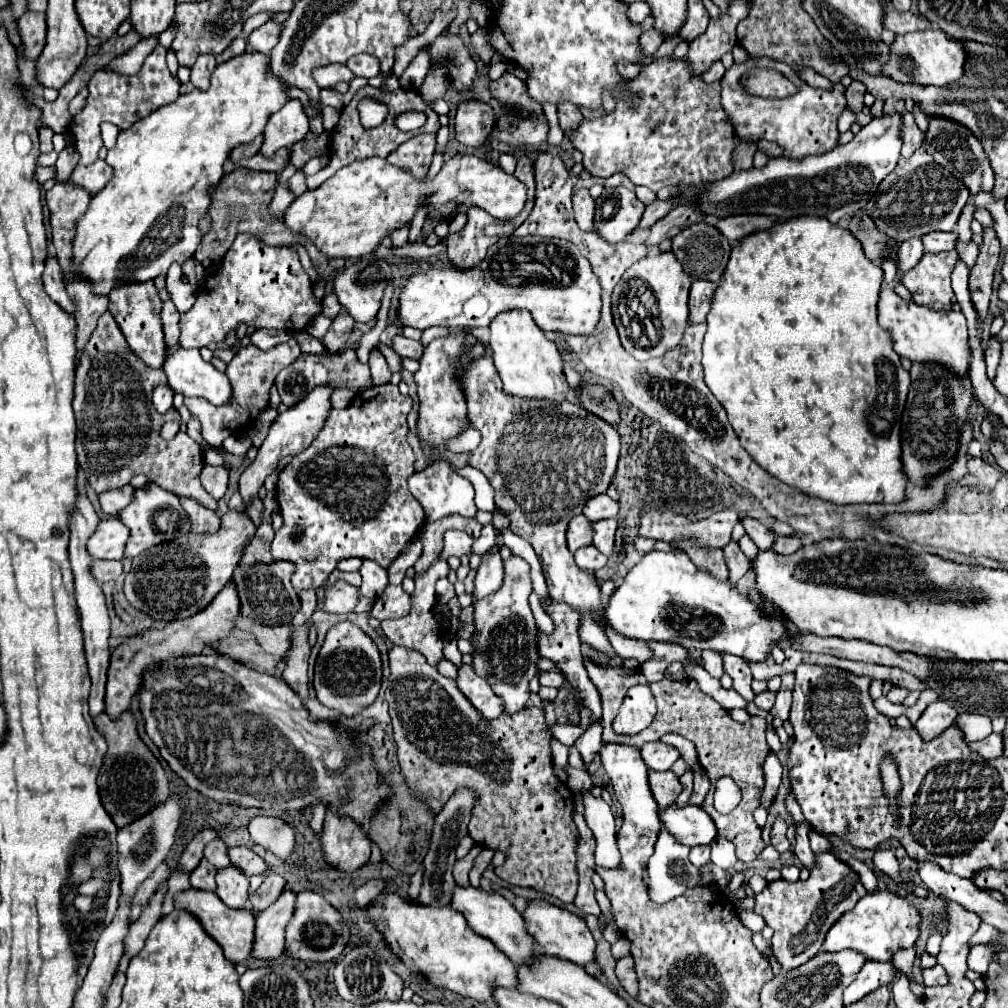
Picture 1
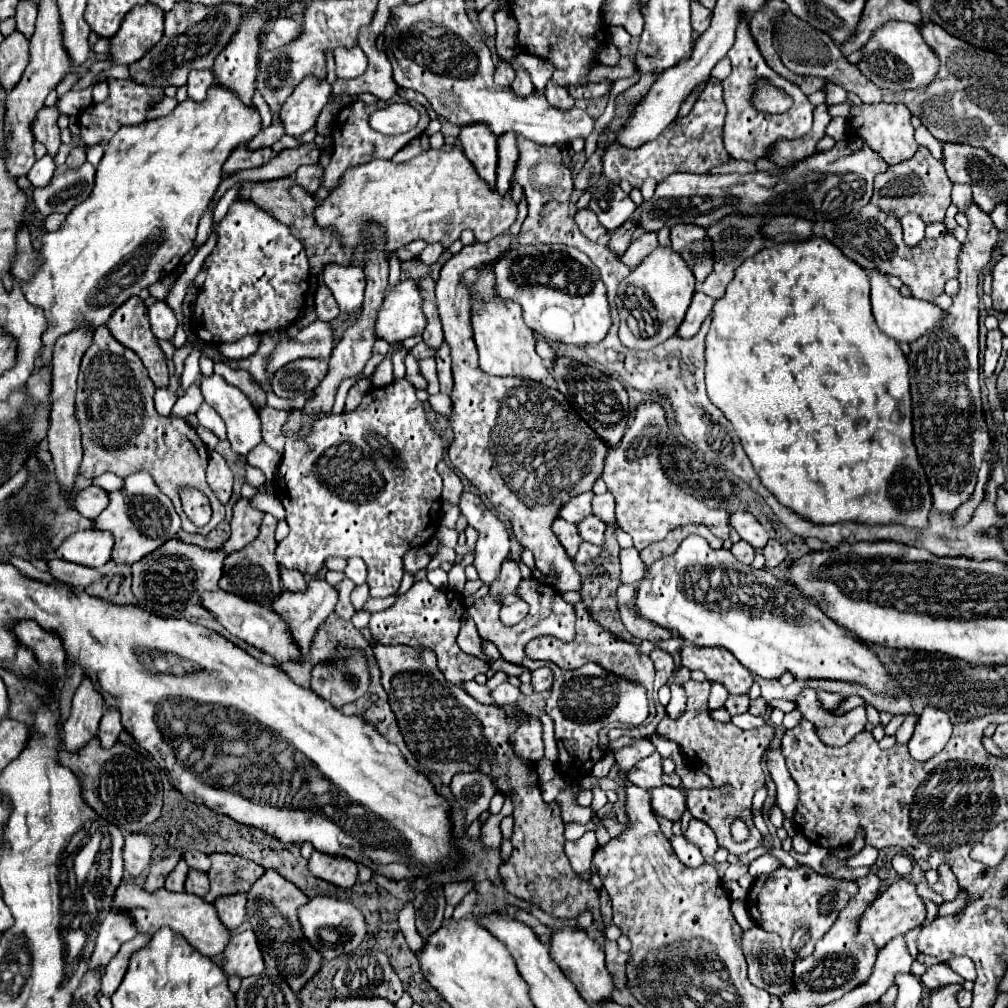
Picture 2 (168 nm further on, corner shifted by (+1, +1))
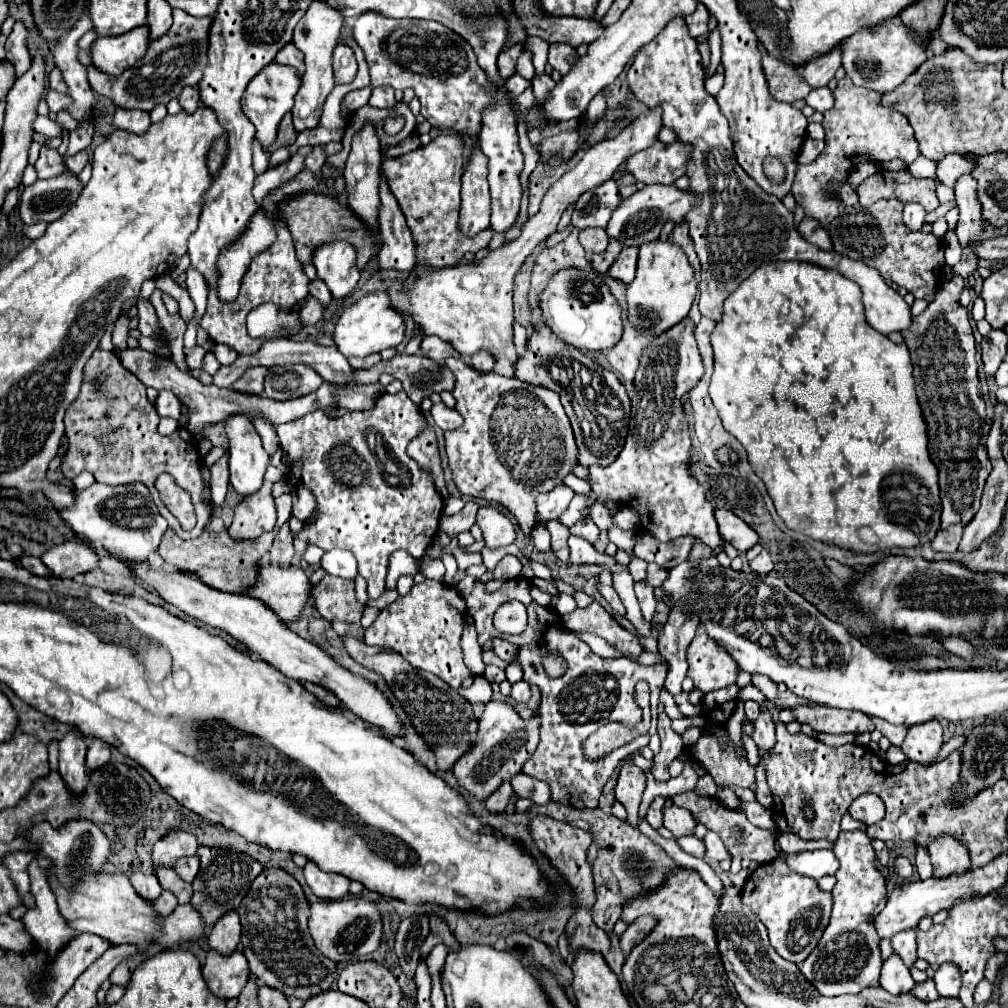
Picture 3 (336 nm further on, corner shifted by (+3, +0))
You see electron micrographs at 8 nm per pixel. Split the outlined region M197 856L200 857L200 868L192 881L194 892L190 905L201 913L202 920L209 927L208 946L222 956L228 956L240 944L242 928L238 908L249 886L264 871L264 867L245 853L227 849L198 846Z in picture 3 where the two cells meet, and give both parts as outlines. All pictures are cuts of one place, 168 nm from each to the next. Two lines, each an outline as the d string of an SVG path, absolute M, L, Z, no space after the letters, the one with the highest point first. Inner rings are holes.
M198 846L197 856L200 857L200 868L192 881L194 892L190 905L201 913L206 926L212 927L225 913L238 910L249 886L264 871L264 867L245 853L227 849Z
M238 910L225 913L216 924L209 927L208 943L211 949L216 949L222 956L228 956L238 949L241 939L241 922Z

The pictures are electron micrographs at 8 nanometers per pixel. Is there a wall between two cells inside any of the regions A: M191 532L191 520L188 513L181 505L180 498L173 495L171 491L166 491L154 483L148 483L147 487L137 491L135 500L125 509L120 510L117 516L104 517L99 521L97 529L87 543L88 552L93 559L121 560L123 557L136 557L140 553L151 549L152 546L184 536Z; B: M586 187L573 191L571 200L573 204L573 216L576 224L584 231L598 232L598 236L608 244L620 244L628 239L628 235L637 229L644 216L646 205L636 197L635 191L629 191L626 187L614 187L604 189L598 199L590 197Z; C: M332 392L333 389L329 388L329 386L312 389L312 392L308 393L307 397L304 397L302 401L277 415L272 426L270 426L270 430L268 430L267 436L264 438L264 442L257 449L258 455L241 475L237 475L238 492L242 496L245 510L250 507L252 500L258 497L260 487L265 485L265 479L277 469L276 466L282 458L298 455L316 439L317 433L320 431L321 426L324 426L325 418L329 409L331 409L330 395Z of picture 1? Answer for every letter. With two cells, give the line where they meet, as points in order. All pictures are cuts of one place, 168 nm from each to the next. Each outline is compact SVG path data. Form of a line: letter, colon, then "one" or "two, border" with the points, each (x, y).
A: two, border (117, 516), (129, 530), (129, 536), (123, 550), (125, 555)
B: two, border (595, 201), (594, 215), (592, 217), (594, 229)
C: one

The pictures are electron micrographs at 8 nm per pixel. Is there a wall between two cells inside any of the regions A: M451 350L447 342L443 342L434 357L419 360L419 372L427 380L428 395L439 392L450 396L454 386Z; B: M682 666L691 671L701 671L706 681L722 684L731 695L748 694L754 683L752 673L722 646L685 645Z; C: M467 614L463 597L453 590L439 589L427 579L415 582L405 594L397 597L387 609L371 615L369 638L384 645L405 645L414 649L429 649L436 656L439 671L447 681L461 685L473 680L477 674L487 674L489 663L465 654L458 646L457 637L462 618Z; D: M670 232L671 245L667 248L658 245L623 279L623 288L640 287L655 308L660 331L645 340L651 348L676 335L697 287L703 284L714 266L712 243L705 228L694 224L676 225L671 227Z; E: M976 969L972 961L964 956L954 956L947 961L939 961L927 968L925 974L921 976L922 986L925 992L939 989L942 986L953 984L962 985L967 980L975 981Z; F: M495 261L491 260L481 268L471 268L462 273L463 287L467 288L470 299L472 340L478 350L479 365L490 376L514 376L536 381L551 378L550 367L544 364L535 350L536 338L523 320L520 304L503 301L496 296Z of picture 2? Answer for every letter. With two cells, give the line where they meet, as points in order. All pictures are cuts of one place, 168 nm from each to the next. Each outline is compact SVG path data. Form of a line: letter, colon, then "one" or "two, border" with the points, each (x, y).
A: two, border (434, 357), (436, 374), (439, 391)
B: one
C: one
D: two, border (670, 245), (682, 257), (686, 266), (694, 275), (695, 283), (698, 286)
E: two, border (944, 961), (952, 971), (964, 980)
F: one

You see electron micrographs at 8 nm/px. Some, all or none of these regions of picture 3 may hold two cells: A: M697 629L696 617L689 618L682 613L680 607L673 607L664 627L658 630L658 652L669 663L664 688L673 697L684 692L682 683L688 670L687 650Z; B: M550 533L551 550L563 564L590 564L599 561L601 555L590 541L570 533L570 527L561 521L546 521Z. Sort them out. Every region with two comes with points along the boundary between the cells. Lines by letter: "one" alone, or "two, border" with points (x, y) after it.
A: one
B: two, border (572, 534), (567, 539), (570, 561)

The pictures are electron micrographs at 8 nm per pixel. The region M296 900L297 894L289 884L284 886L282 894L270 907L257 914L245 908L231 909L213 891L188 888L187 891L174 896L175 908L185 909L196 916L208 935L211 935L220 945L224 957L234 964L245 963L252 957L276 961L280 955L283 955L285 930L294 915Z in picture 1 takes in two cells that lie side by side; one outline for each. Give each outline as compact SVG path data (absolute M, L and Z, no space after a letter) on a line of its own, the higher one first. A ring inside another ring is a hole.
M287 884L267 909L257 912L253 957L274 960L285 950L285 930L294 915L297 894Z
M188 888L187 891L177 893L174 896L175 908L182 908L196 916L203 928L211 935L224 952L228 961L237 964L245 963L253 957L255 945L256 914L248 909L231 909L221 901L213 891L201 891Z

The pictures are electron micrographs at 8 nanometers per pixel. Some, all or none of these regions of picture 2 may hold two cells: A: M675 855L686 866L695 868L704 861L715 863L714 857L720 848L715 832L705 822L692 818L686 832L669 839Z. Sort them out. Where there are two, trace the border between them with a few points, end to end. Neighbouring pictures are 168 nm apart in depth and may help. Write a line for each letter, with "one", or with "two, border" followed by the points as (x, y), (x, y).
A: two, border (683, 834), (698, 848), (704, 860)

